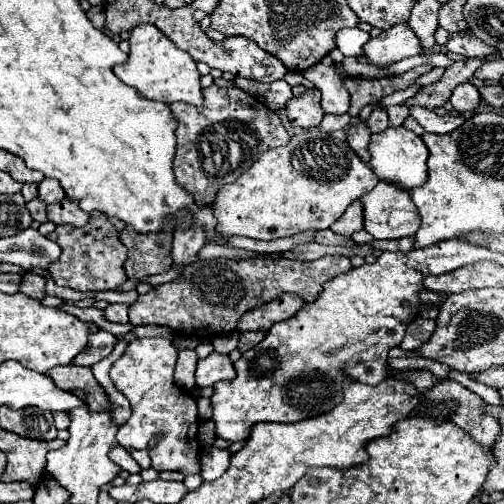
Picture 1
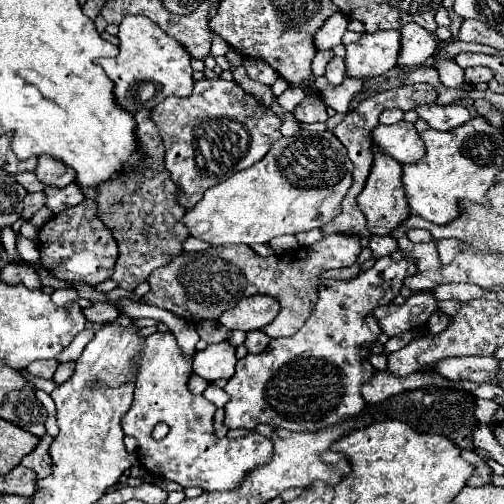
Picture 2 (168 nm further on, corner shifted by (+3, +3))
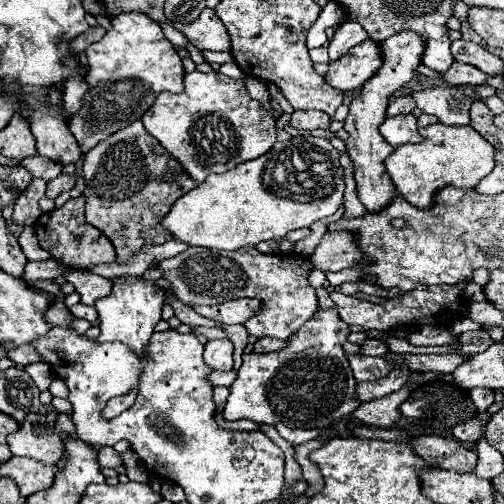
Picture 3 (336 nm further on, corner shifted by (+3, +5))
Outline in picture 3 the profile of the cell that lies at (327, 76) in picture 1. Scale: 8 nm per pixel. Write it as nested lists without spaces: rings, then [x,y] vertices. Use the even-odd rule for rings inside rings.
[[[345,21],[344,24],[340,24],[338,32],[334,34],[334,38],[332,38],[330,44],[328,44],[330,60],[342,58],[352,46],[356,46],[356,44],[360,44],[360,42],[364,42],[364,40],[368,40],[366,30],[356,21]]]

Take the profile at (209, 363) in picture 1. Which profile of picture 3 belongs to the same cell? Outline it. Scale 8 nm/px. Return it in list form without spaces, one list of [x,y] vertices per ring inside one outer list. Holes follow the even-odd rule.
[[[222,338],[222,340],[210,340],[204,346],[204,362],[212,368],[212,370],[224,370],[230,372],[232,370],[232,342]]]

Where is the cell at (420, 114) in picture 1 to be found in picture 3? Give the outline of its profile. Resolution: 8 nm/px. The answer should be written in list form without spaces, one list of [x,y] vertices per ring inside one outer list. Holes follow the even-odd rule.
[[[440,86],[412,94],[416,106],[426,112],[434,114],[438,122],[446,126],[466,126],[470,124],[470,104],[476,100],[474,86]]]

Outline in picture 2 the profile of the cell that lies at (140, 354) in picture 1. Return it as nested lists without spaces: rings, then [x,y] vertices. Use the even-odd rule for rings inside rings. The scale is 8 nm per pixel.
[[[156,332],[146,338],[144,346],[144,356],[136,358],[136,390],[134,390],[134,402],[130,410],[122,416],[122,430],[126,436],[134,436],[138,440],[138,458],[142,458],[142,466],[160,478],[168,478],[178,482],[182,488],[198,486],[206,492],[216,492],[216,490],[238,490],[246,474],[250,474],[254,468],[264,466],[272,460],[274,454],[274,444],[270,438],[260,436],[260,434],[248,434],[242,438],[218,438],[214,434],[214,413],[216,407],[212,402],[208,402],[204,396],[194,396],[188,390],[188,378],[194,374],[192,368],[192,358],[182,352],[178,346],[176,338],[172,332]],[[156,424],[168,424],[170,432],[162,440],[152,438],[152,430]]]

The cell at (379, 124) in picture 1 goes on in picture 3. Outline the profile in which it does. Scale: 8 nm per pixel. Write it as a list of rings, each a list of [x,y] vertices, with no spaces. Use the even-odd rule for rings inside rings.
[[[398,96],[390,102],[386,116],[392,118],[392,116],[398,116],[398,114],[410,114],[414,108],[416,108],[416,104],[414,104],[412,96]]]

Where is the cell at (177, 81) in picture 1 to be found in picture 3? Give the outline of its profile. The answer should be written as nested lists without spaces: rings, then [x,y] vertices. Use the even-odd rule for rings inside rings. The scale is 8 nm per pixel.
[[[140,12],[118,14],[112,20],[112,28],[106,36],[86,48],[90,84],[88,96],[84,98],[82,110],[70,120],[70,132],[78,140],[82,152],[92,150],[98,142],[106,140],[110,134],[142,118],[142,114],[154,104],[156,96],[164,90],[182,92],[184,90],[184,64],[176,48],[162,36],[158,22]]]

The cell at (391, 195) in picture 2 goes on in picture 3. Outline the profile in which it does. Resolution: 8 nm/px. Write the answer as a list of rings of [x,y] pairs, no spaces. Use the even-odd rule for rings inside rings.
[[[402,30],[394,36],[390,36],[388,40],[382,42],[382,68],[362,86],[362,92],[352,100],[350,104],[350,112],[348,118],[344,120],[344,128],[348,130],[350,138],[346,140],[346,148],[350,152],[350,158],[354,162],[354,178],[356,178],[356,186],[358,186],[358,198],[360,202],[366,206],[368,212],[378,212],[382,210],[386,204],[390,204],[390,200],[394,200],[396,188],[386,172],[384,160],[386,156],[390,156],[394,152],[394,148],[390,144],[386,144],[386,140],[382,140],[382,134],[378,132],[378,126],[384,122],[386,118],[386,108],[390,102],[390,96],[400,90],[416,72],[416,68],[422,62],[422,52],[424,52],[424,42],[418,32],[410,32],[410,30]]]

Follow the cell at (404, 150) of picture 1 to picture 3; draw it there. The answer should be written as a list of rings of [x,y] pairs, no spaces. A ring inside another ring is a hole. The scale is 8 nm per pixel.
[[[412,114],[406,116],[394,116],[394,118],[386,118],[380,126],[380,134],[386,138],[388,144],[402,146],[402,144],[416,144],[422,142],[422,136],[418,134],[418,126],[416,126],[416,118]]]

